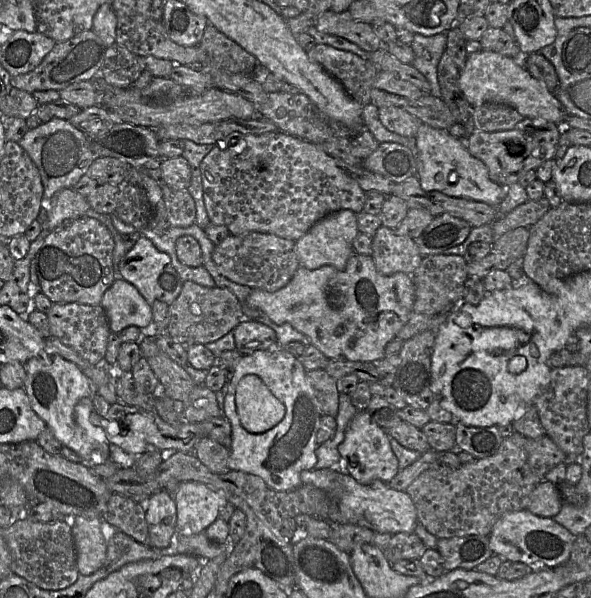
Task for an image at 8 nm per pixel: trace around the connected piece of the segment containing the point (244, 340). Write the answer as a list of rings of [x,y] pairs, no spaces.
[[[244,318],[232,331],[235,339],[235,350],[251,354],[257,350],[283,348],[278,346],[275,331],[265,324]]]

